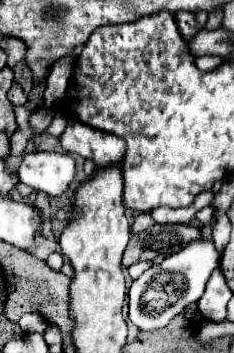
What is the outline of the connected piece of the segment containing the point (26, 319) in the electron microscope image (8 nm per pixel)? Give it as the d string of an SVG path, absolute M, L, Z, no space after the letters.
M37 313L23 314L19 320L19 325L25 333L43 333L48 326L45 320Z

